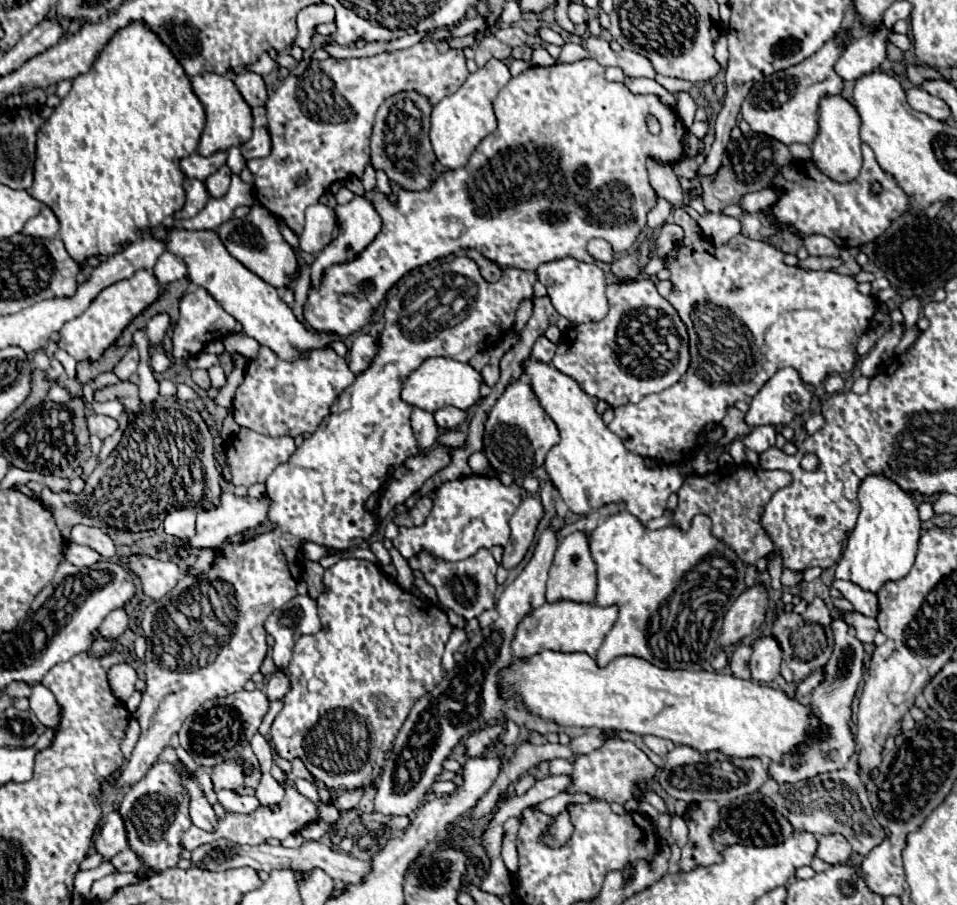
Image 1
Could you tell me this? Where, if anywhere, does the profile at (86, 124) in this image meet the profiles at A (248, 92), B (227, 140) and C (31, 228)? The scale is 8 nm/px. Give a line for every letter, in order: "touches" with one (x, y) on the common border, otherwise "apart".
A: apart
B: touches (204, 111)
C: touches (55, 216)

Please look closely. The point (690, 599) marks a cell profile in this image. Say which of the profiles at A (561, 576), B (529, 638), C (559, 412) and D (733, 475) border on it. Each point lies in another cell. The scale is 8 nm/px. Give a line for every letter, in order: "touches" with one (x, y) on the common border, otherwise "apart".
A: touches (595, 566)
B: touches (612, 624)
C: touches (634, 516)
D: touches (712, 535)

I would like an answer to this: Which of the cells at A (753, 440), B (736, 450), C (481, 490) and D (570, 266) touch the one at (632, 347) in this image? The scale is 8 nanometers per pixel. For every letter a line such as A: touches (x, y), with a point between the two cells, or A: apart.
A: apart
B: apart
C: apart
D: touches (604, 316)

